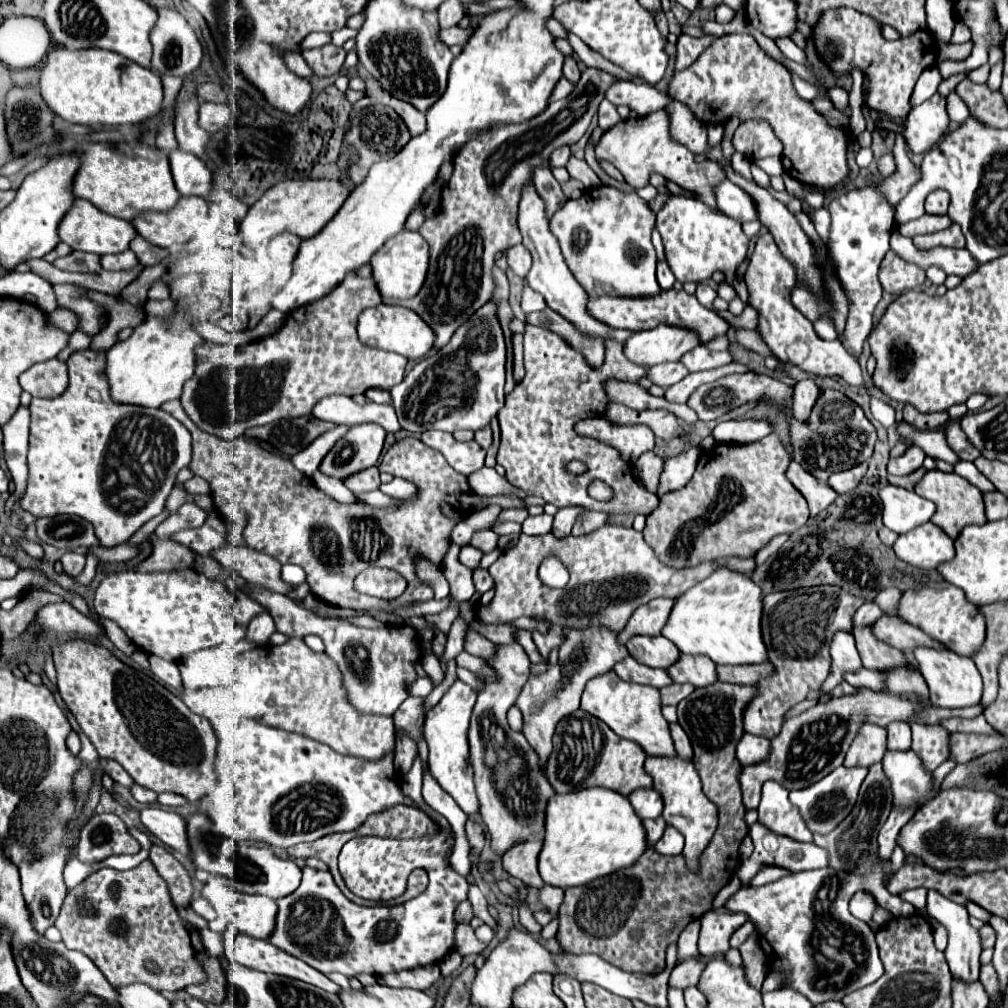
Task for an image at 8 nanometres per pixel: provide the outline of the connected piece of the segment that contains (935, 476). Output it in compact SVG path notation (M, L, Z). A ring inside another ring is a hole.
M931 470L925 474L925 478L915 486L915 492L931 502L935 502L937 512L933 514L933 522L945 530L945 534L949 534L951 538L957 538L961 534L961 530L969 524L985 524L987 516L985 516L985 502L983 502L983 494L979 492L979 488L975 488L969 480L961 478L959 474L951 472L941 472L941 470Z

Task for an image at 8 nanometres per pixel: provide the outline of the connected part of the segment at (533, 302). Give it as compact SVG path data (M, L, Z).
M527 284L523 288L523 298L521 298L521 308L525 314L529 312L535 312L535 310L543 310L545 308L545 300L541 298L541 294L533 292Z

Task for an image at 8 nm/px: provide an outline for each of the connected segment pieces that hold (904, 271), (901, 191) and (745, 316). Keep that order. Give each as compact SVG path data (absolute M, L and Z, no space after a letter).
M887 254L885 262L881 262L879 278L889 294L901 294L905 290L911 290L913 286L923 284L925 272L919 266L905 262L897 254Z
M897 142L893 154L895 154L895 162L899 164L899 170L889 178L885 178L879 190L881 194L885 194L885 200L891 206L897 206L903 200L903 196L909 192L909 186L917 180L917 166L913 166L911 160L905 156L903 142Z
M747 306L745 310L743 310L743 314L741 316L735 316L735 314L731 314L729 310L723 310L723 312L717 312L723 320L727 320L731 326L741 326L741 328L757 328L757 312L751 308L751 306Z

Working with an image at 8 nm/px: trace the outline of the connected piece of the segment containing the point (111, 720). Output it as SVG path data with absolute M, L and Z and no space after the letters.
M85 640L65 642L53 650L53 662L61 698L99 756L111 758L101 760L101 768L115 782L127 788L137 782L155 792L181 794L191 802L211 792L215 784L213 758L217 738L209 720L191 712L181 698L143 670L119 662L103 646Z

